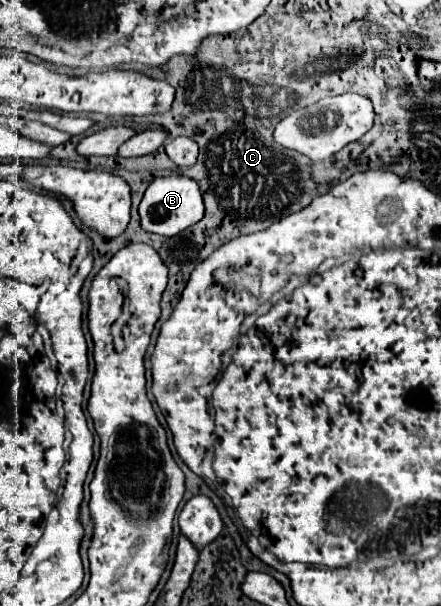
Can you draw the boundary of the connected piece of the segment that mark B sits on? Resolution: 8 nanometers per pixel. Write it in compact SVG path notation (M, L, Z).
M169 175L169 177L157 177L147 187L141 203L139 203L139 215L141 215L141 227L149 233L173 237L187 227L199 223L203 219L205 207L203 197L199 191L197 181L185 177L185 175Z

